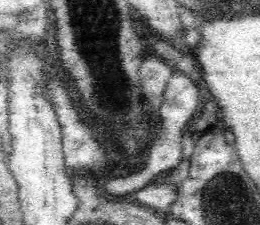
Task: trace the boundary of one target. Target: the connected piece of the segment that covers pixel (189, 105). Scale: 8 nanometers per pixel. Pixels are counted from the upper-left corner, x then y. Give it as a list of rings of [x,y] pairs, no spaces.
[[[173,72],[167,85],[165,85],[161,103],[157,105],[157,121],[153,133],[151,151],[145,168],[137,174],[132,173],[127,177],[111,179],[109,183],[105,185],[105,191],[117,196],[137,192],[138,190],[144,189],[147,185],[150,185],[159,175],[169,173],[170,169],[173,169],[179,164],[183,157],[181,145],[183,130],[189,125],[189,121],[195,117],[200,101],[201,94],[198,85],[183,72]]]

